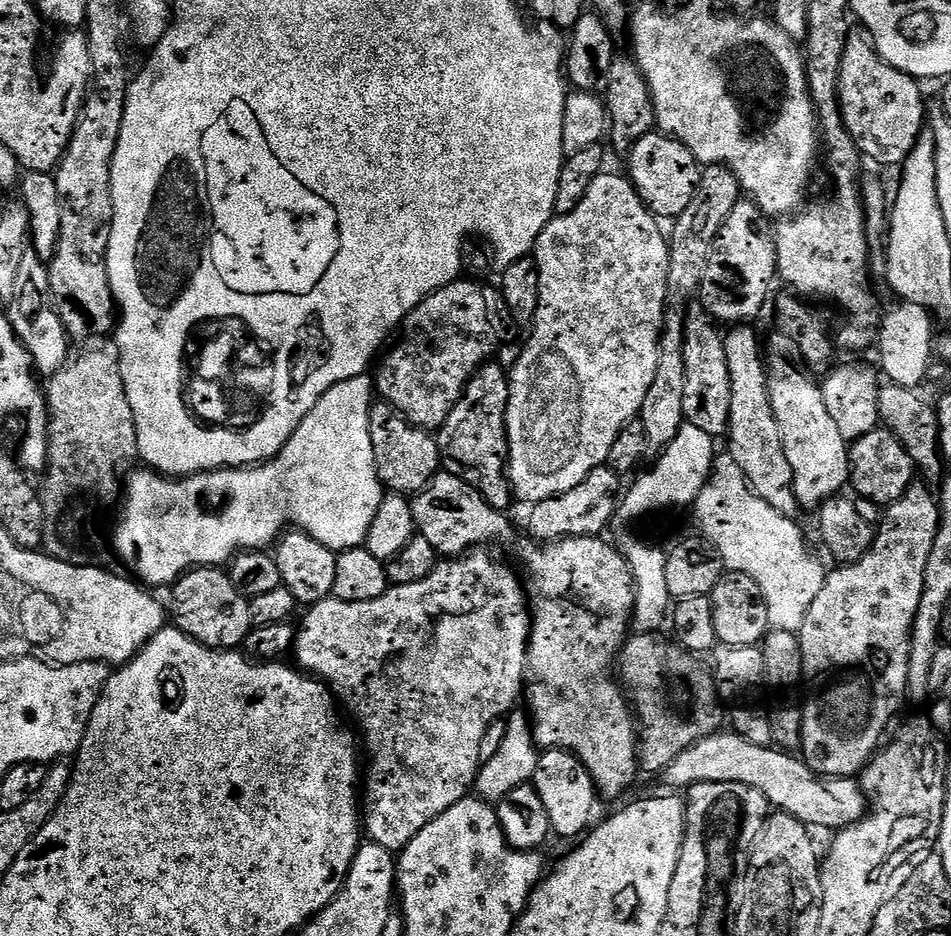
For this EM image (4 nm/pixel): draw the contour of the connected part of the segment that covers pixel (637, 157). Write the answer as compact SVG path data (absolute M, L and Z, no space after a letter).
M653 130L638 138L631 152L627 153L626 160L626 175L652 215L675 218L686 210L686 206L690 206L690 198L694 198L694 190L698 190L702 166L685 144L664 132Z

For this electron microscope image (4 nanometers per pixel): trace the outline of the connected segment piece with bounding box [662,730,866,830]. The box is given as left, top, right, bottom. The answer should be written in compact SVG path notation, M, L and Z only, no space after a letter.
M721 730L682 750L682 754L678 754L678 758L664 769L662 779L672 790L687 790L700 781L738 782L754 789L765 801L769 800L773 809L788 812L813 829L839 830L849 824L857 824L865 816L866 792L855 779L821 776L819 772L812 771L803 759L796 757L795 760L792 756L795 755L779 747L754 746L754 742L746 742L746 738L737 736L735 731Z

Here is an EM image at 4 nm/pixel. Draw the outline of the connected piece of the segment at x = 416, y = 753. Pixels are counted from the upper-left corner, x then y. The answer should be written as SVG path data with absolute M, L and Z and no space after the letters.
M472 550L459 558L441 559L430 575L418 582L390 586L386 594L382 594L382 598L374 598L370 602L342 602L335 598L323 600L311 605L305 611L308 613L305 614L304 621L298 624L294 643L295 663L303 671L323 680L337 701L343 707L344 704L348 707L349 714L360 727L359 735L362 737L362 748L367 760L366 771L362 776L363 831L371 843L381 844L393 854L400 853L412 841L414 834L430 826L430 822L434 822L438 814L450 810L454 802L464 799L473 791L482 763L482 734L486 734L494 721L507 717L517 707L516 699L521 699L526 687L524 667L528 661L528 637L532 634L530 601L521 577L516 577L506 565L495 564L488 552L491 551Z

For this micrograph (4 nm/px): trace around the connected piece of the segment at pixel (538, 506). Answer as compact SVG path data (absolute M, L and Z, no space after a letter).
M610 467L595 468L574 486L574 490L566 490L557 496L551 496L545 500L531 505L532 513L528 516L528 532L535 541L547 542L549 540L564 540L567 536L600 536L603 528L615 517L618 512L618 501L622 496L622 487L620 488L621 477Z

